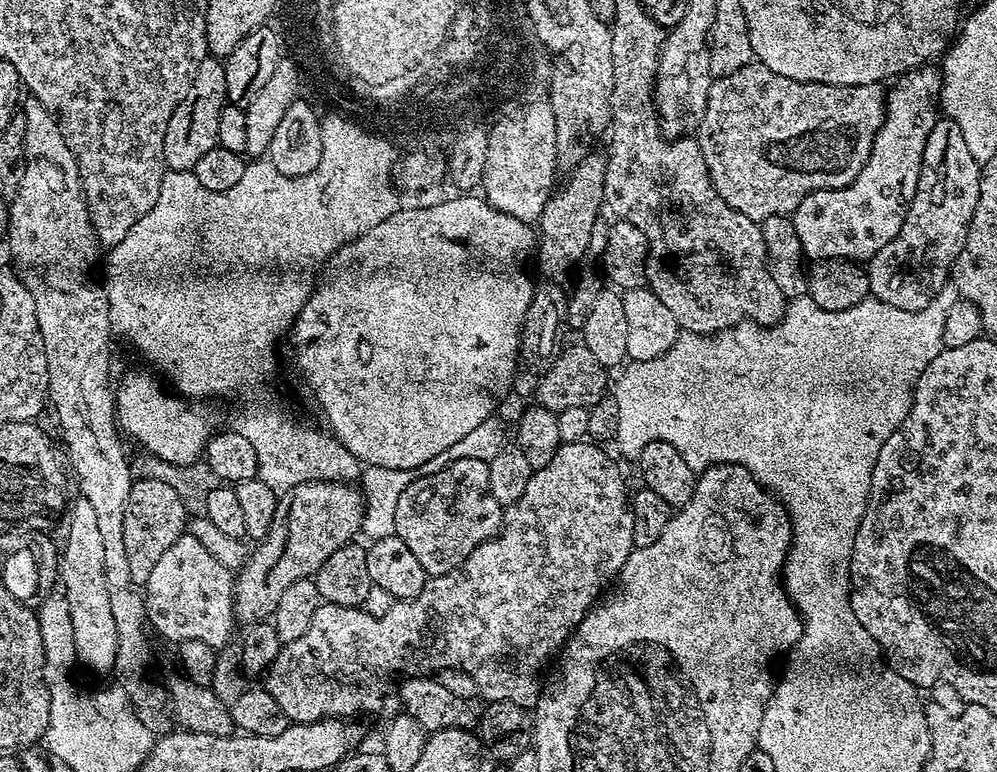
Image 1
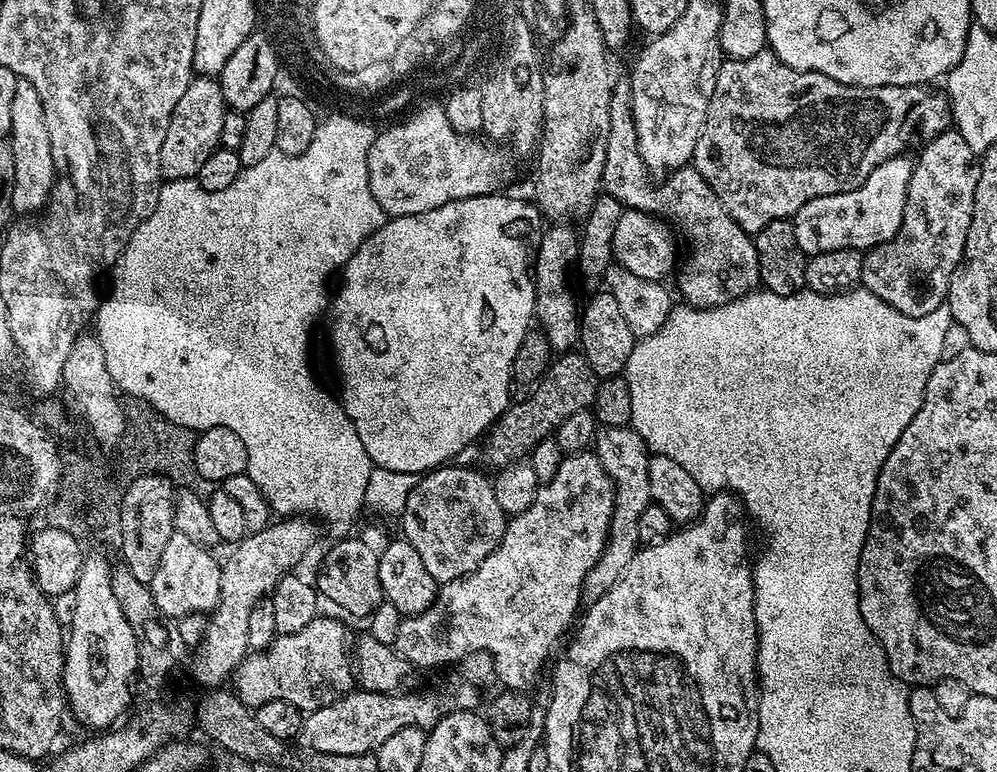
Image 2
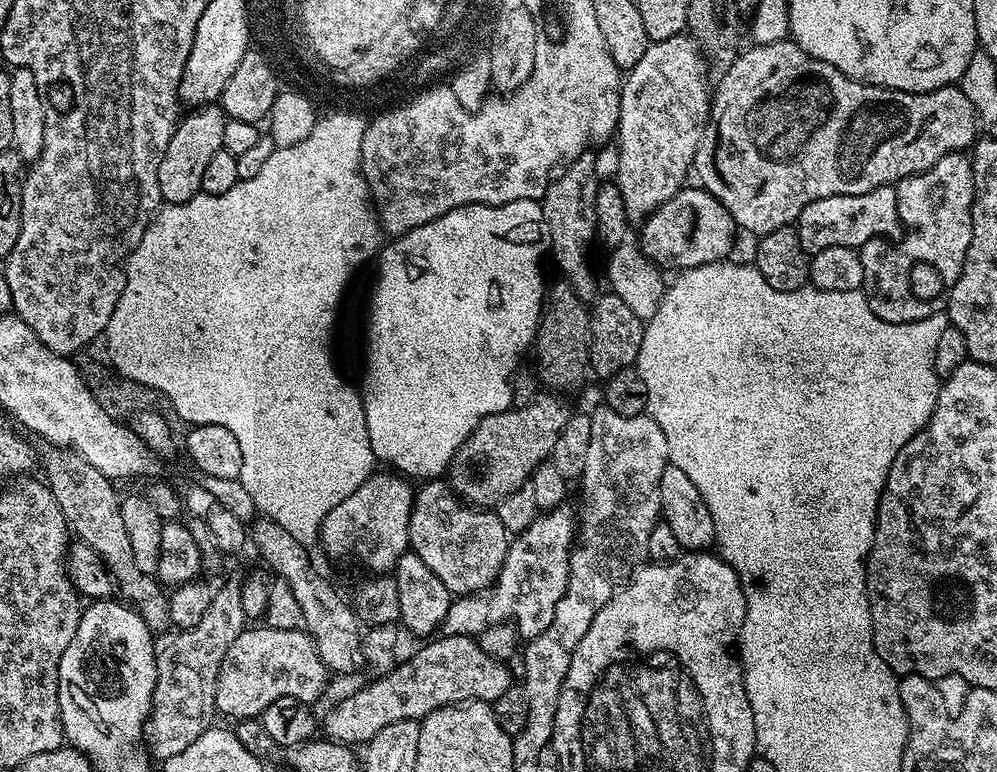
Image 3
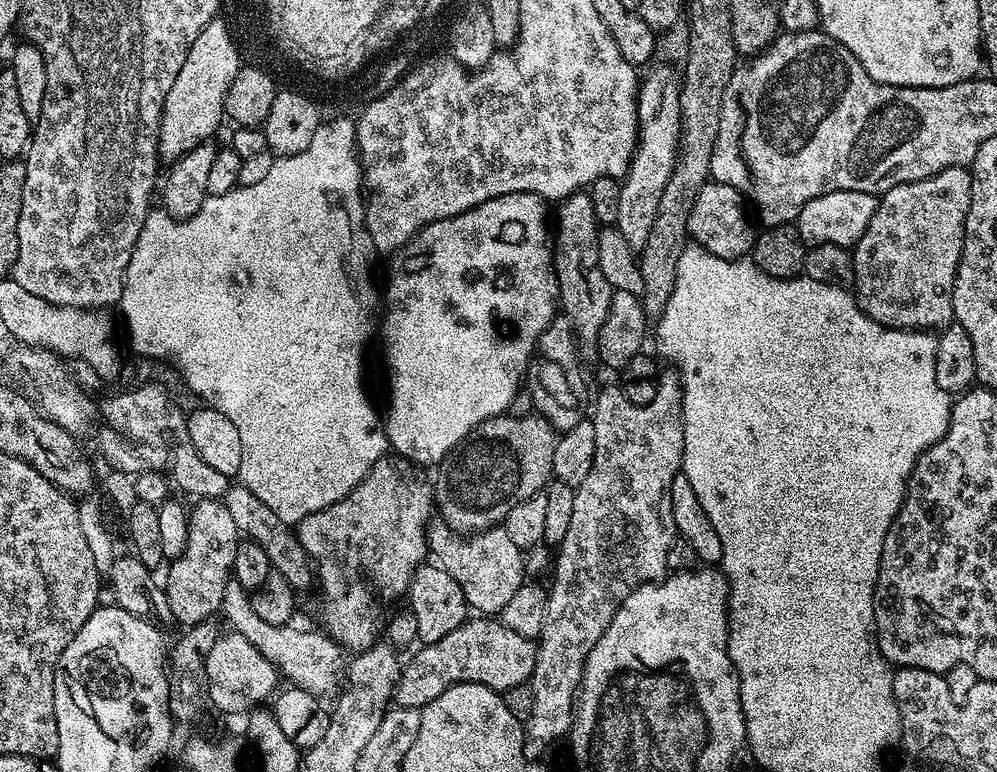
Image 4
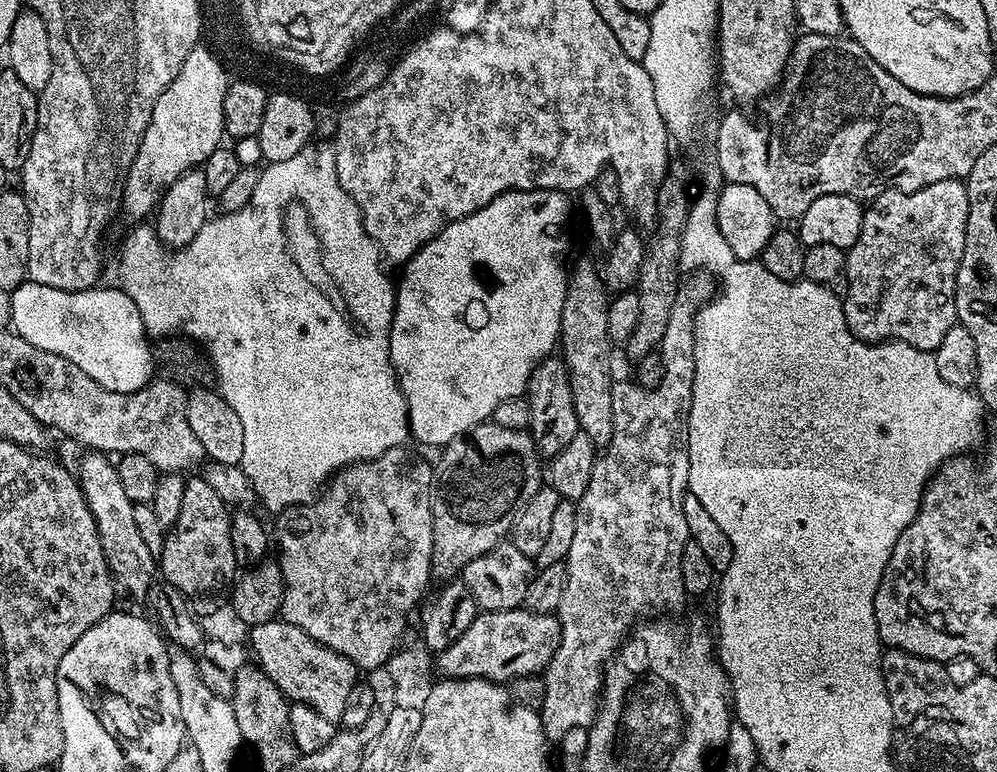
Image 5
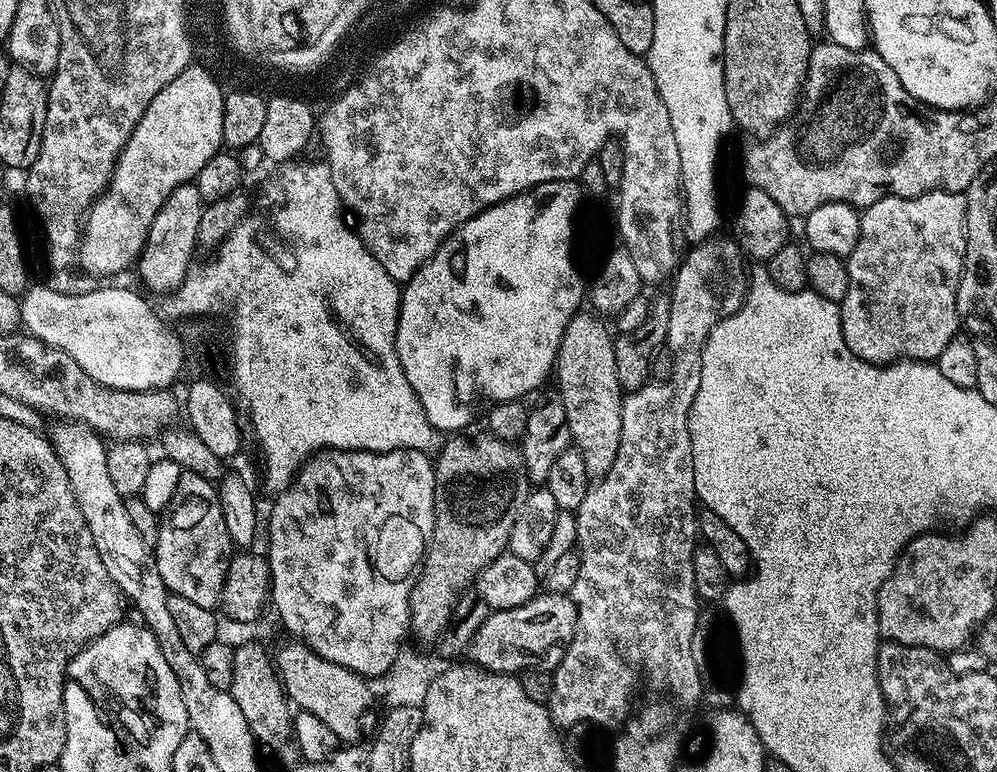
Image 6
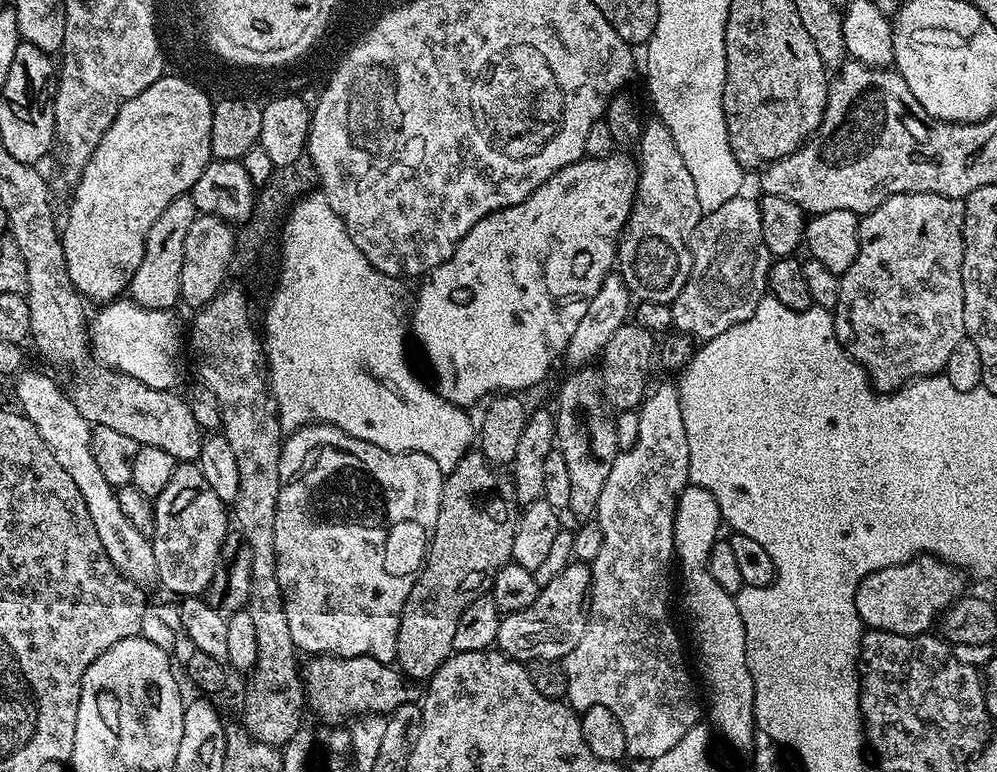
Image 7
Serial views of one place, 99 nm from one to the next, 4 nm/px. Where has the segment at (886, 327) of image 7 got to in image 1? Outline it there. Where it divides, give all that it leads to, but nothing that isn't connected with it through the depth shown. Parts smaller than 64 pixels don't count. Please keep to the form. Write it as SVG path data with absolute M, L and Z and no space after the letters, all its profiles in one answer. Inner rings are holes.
M947 118L937 119L934 130L930 130L930 138L926 138L926 150L922 150L918 186L902 222L902 230L898 230L896 237L886 242L886 246L882 246L882 250L867 261L868 290L875 299L898 306L898 310L922 310L922 306L930 306L930 298L934 298L934 294L949 283L954 262L958 254L962 254L962 246L966 242L974 206L978 206L981 167L970 155L958 122Z

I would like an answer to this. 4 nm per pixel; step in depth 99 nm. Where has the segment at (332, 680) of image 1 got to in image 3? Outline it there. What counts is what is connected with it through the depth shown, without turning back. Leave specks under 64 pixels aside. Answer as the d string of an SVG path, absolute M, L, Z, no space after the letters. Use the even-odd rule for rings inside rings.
M248 626L234 638L230 650L226 650L226 656L222 658L216 687L216 710L221 717L233 716L233 721L239 722L263 717L266 706L278 702L278 698L289 696L315 705L324 692L328 676L329 669L307 631Z

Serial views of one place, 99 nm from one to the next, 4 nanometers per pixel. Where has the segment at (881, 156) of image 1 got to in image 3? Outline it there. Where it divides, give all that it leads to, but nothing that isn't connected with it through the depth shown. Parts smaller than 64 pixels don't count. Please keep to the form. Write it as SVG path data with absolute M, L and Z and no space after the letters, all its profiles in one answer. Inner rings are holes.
M889 186L875 188L866 194L857 196L831 196L818 202L810 202L794 225L800 245L811 254L826 250L826 246L846 246L857 250L867 242L875 240L881 234L888 234L892 227L897 227L896 189Z

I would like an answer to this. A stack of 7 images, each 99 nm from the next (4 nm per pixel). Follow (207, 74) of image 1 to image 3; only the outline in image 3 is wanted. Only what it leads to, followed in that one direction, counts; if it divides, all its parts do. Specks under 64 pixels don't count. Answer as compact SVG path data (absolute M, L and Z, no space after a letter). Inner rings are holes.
M216 104L197 107L188 117L177 123L172 131L170 142L166 146L166 154L162 154L162 162L158 166L158 186L161 201L169 204L185 204L190 198L201 195L202 174L214 154L224 147L222 130L226 119L223 108Z

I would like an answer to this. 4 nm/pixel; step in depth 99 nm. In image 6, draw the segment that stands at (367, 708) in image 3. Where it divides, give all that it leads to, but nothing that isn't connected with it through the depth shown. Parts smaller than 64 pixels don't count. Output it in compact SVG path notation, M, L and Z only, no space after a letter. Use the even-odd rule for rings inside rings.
M541 591L530 602L518 606L514 610L493 611L486 618L478 630L478 634L472 639L470 645L471 659L480 667L491 672L507 672L509 674L519 674L526 668L543 668L554 670L562 662L566 654L568 644L576 633L576 603L571 595L563 592Z

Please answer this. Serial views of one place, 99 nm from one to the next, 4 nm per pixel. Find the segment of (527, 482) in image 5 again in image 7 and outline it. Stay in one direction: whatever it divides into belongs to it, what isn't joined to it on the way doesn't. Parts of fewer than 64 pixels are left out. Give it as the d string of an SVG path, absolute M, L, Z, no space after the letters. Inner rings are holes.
M469 450L460 459L456 469L445 475L438 522L428 542L428 555L425 556L420 571L416 573L416 581L406 598L406 606L402 606L398 626L395 663L399 671L413 681L431 680L438 666L448 660L453 653L454 629L458 627L458 618L462 618L462 610L466 610L470 602L491 589L498 570L502 570L502 566L509 564L512 559L518 505L511 475L504 473L503 476L500 472L503 471L489 464L479 450Z

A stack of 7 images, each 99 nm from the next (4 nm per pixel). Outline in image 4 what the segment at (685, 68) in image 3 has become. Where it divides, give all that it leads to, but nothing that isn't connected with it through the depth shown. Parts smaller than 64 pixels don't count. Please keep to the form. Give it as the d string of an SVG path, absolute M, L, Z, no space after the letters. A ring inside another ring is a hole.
M652 68L643 73L636 93L636 122L638 125L638 139L636 150L628 162L628 171L622 177L620 193L618 194L618 216L615 227L626 238L626 242L634 250L644 247L646 238L654 226L654 218L658 214L658 202L662 202L662 190L666 190L666 182L670 182L670 174L676 165L676 158L680 151L680 86L681 77L672 68Z

